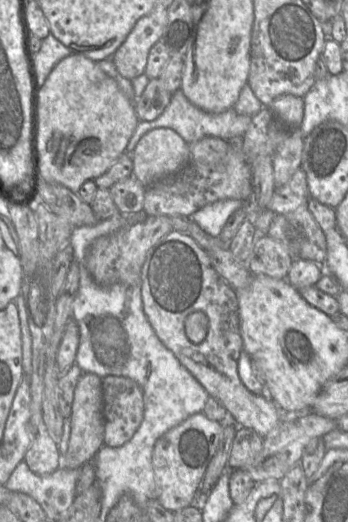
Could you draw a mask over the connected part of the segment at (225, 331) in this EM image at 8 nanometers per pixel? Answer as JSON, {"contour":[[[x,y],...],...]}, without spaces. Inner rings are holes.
{"contour":[[[171,231],[148,252],[141,270],[141,298],[143,311],[162,343],[173,352],[179,362],[218,400],[239,427],[253,430],[265,438],[281,422],[281,409],[266,394],[255,395],[240,380],[238,360],[243,350],[240,331],[239,302],[235,290],[214,269],[207,252],[188,233]],[[202,311],[208,317],[208,333],[201,343],[193,343],[185,333],[185,320],[193,312]]]}

